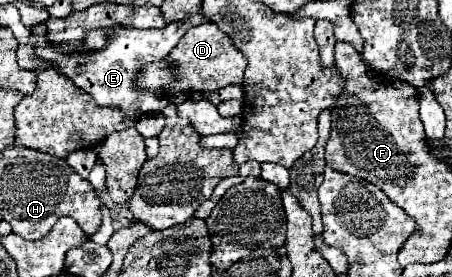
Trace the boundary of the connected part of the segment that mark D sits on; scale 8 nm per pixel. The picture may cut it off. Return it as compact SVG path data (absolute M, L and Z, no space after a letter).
M201 23L197 27L191 27L177 47L169 53L169 57L177 63L177 75L173 75L165 63L157 61L141 69L137 77L137 87L139 89L149 89L157 95L171 97L175 91L193 91L193 93L203 93L203 91L217 91L227 85L241 85L243 83L243 73L247 67L247 59L241 57L237 47L231 43L231 39L217 29L215 23Z

